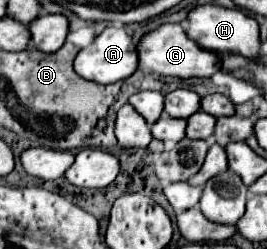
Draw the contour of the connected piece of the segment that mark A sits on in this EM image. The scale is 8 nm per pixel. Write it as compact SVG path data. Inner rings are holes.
M108 26L102 34L96 36L96 40L90 46L86 46L84 50L78 52L78 56L74 60L74 70L82 78L98 82L98 84L112 84L112 82L118 82L118 80L126 80L138 70L136 44L138 42L134 42L132 34L128 34L124 28Z

